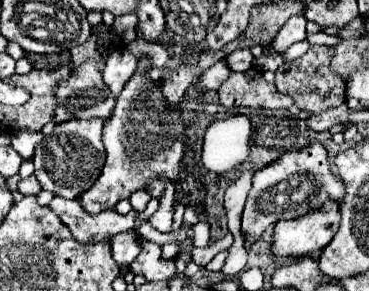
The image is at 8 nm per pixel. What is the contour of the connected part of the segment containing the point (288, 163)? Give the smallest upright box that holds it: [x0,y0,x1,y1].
[241,141,343,249]

